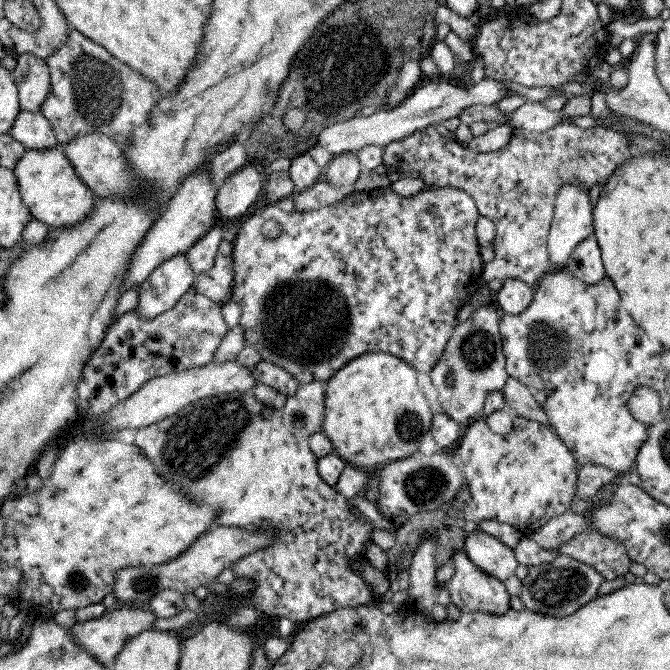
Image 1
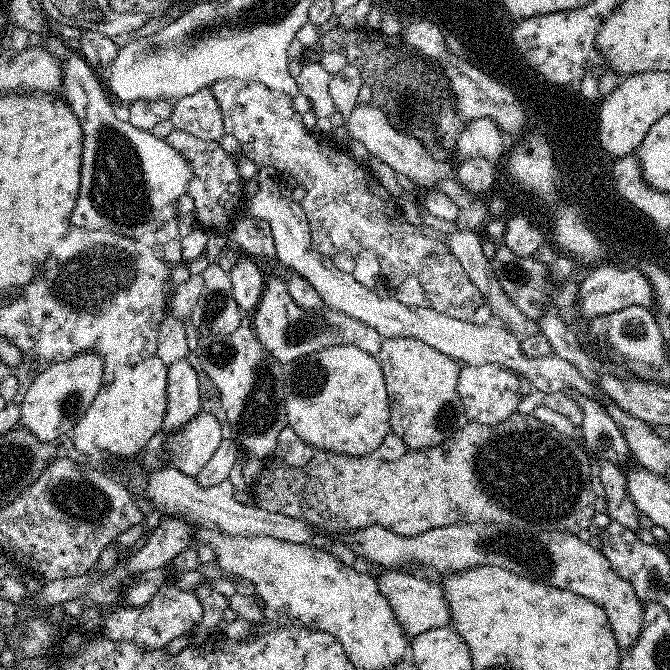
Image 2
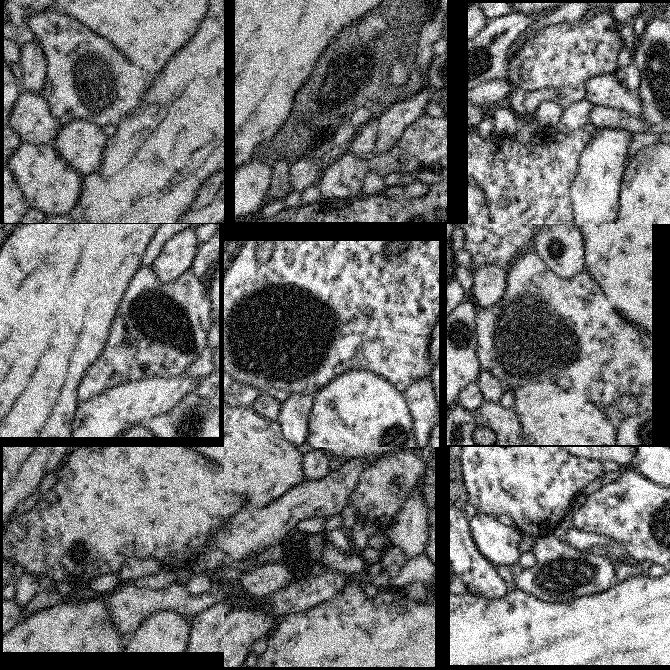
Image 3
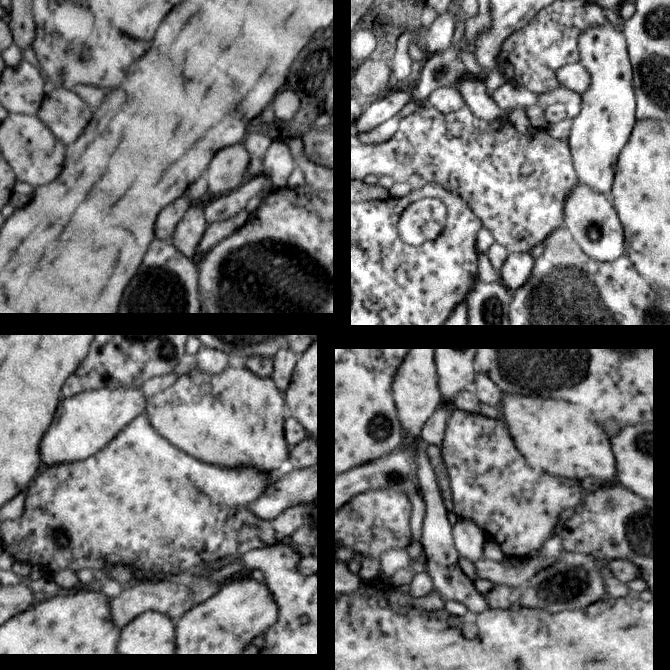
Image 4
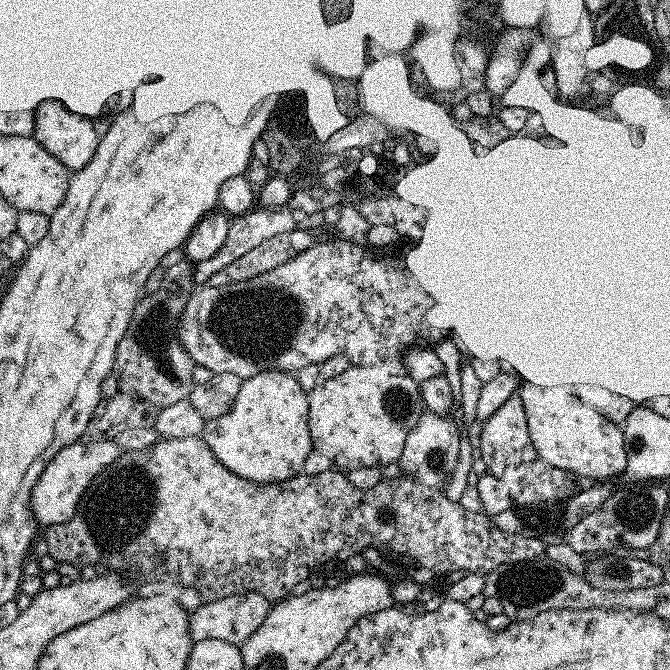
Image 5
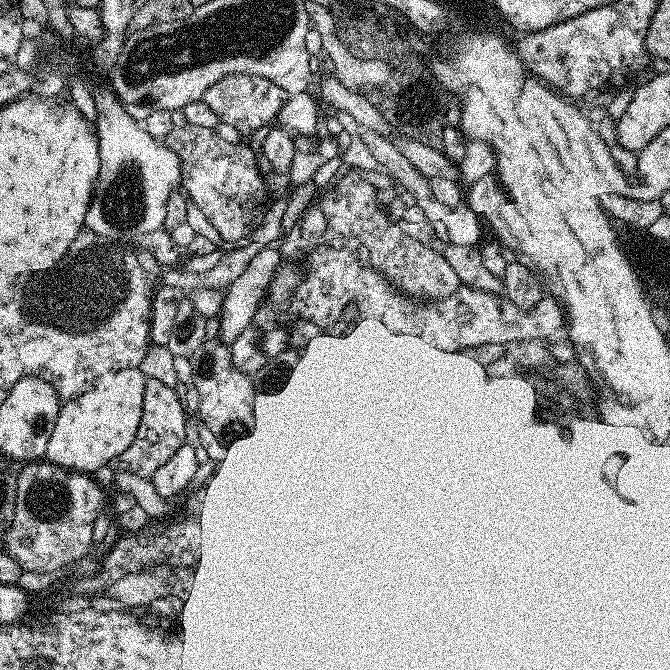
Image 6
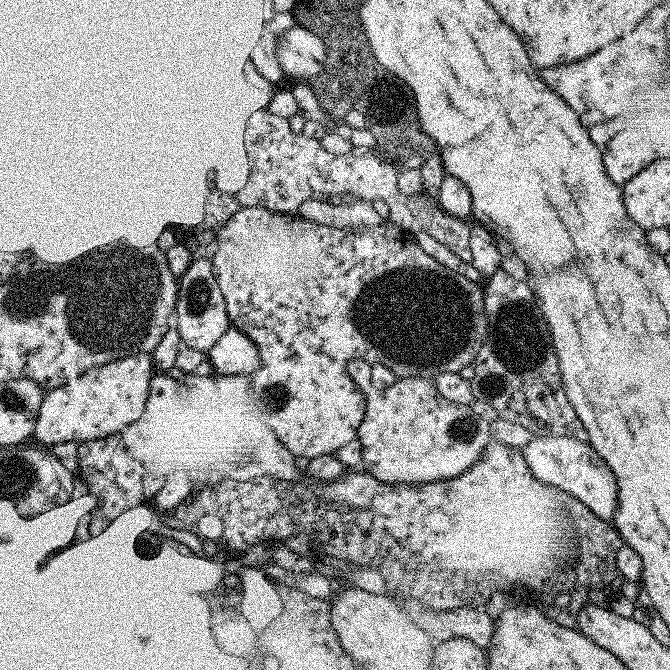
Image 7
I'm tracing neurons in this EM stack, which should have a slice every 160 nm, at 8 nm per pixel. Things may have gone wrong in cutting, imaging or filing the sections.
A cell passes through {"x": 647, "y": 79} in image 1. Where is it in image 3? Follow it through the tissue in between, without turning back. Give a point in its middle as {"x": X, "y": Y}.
{"x": 603, "y": 91}

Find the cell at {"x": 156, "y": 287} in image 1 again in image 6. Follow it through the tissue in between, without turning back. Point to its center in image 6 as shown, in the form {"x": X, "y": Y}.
{"x": 485, "y": 200}

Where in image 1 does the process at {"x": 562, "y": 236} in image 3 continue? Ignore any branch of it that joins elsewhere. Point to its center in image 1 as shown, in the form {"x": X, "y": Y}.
{"x": 585, "y": 262}

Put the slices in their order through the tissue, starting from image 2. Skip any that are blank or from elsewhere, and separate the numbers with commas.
2, 6, 5, 7, 4, 3, 1

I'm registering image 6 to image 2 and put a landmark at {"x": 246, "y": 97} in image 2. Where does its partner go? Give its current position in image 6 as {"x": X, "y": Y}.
{"x": 263, "y": 95}

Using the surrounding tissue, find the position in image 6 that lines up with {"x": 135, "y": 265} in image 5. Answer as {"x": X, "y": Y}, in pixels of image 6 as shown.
{"x": 531, "y": 254}

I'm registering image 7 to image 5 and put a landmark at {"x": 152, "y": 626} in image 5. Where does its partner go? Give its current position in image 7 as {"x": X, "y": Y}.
{"x": 507, "y": 628}

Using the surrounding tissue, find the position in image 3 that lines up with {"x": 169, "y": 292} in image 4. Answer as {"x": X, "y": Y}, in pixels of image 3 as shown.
{"x": 166, "y": 304}

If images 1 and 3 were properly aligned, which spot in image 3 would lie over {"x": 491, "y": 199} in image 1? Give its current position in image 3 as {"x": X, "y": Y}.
{"x": 512, "y": 201}

